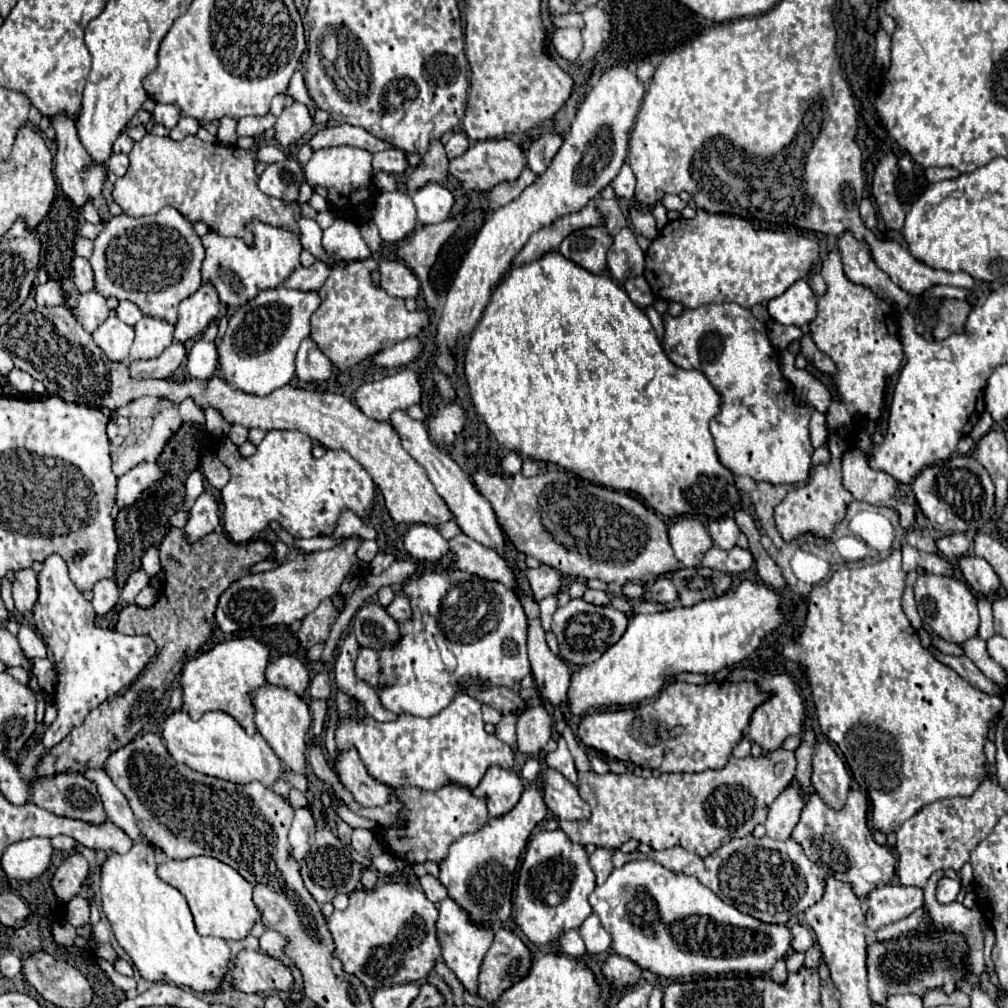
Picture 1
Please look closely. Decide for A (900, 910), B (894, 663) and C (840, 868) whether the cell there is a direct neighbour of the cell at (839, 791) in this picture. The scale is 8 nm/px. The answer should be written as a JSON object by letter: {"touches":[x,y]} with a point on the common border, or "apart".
{"A":"apart","B":{"touches":[845,762]},"C":{"touches":[830,806]}}

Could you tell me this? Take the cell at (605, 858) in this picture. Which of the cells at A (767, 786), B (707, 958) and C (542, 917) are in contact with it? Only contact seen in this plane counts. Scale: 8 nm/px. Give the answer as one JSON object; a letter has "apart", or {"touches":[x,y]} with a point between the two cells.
{"A":{"touches":[603,847]},"B":{"touches":[606,878]},"C":{"touches":[591,868]}}

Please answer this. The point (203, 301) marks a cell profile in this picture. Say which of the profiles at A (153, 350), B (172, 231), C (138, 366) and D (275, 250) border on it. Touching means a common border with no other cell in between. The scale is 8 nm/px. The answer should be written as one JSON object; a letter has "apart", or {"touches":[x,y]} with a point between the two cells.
{"A":{"touches":[173,332]},"B":{"touches":[184,299]},"C":{"touches":[181,341]},"D":{"touches":[216,292]}}

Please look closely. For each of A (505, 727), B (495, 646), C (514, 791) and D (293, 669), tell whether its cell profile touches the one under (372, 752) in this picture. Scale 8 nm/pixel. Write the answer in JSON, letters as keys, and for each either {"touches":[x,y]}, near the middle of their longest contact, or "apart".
{"A":{"touches":[504,743]},"B":{"touches":[437,713]},"C":{"touches":[486,772]},"D":"apart"}

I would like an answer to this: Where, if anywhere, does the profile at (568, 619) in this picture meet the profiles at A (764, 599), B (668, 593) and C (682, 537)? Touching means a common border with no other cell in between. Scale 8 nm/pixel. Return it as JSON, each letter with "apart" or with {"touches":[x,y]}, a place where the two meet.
{"A":{"touches":[606,650]},"B":"apart","C":"apart"}

